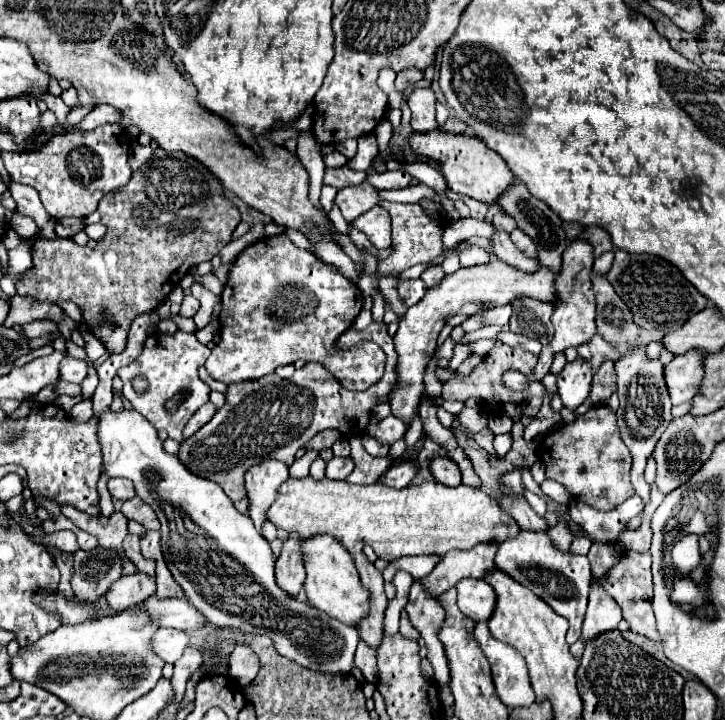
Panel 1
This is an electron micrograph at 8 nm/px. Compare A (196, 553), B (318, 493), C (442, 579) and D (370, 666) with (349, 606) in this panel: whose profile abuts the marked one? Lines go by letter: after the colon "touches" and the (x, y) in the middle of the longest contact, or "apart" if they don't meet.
A: touches (331, 616)
B: touches (354, 564)
C: apart
D: apart

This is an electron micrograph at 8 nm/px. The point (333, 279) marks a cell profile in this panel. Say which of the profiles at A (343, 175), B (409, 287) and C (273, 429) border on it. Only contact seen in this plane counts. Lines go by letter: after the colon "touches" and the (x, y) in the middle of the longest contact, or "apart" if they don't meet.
A: apart
B: apart
C: touches (351, 348)

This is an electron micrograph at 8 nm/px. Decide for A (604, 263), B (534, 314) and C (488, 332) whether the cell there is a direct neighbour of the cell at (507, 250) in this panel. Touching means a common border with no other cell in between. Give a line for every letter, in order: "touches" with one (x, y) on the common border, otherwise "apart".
A: apart
B: apart
C: apart

